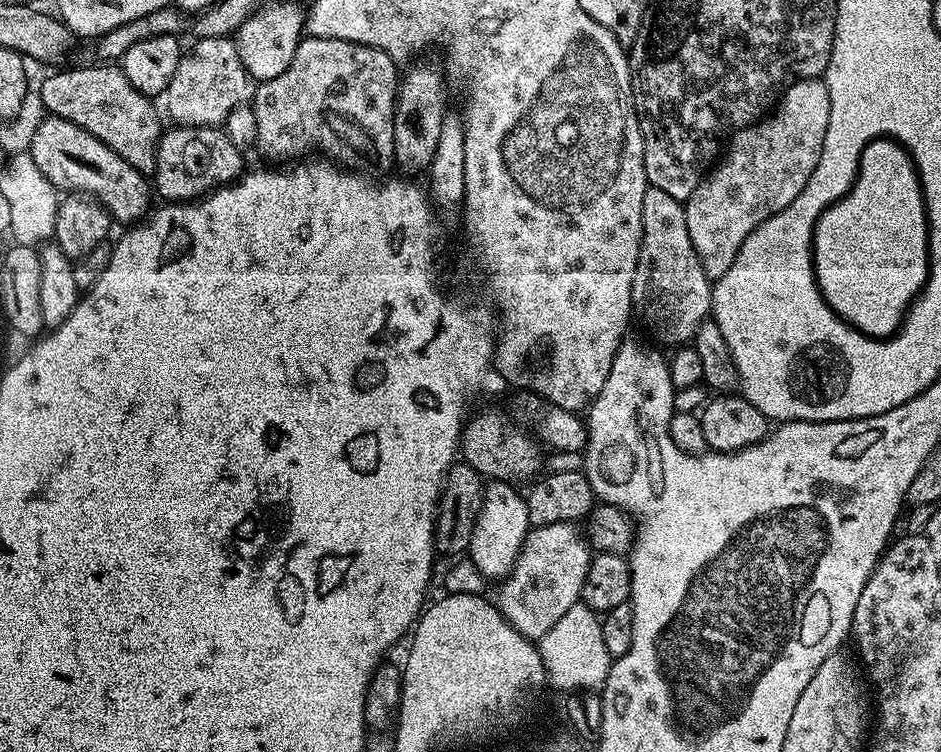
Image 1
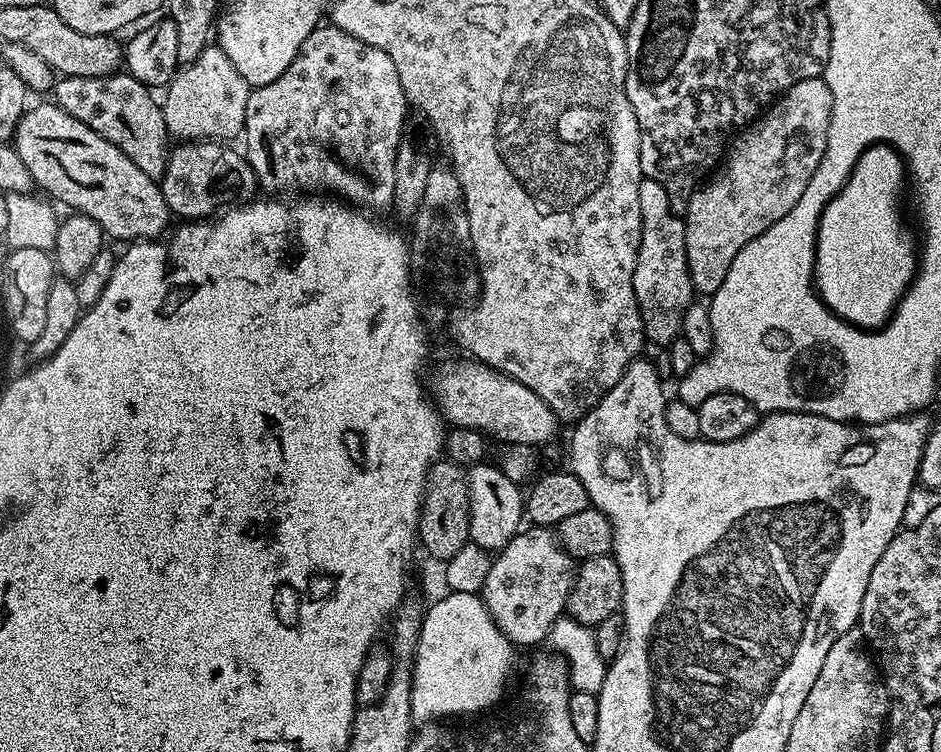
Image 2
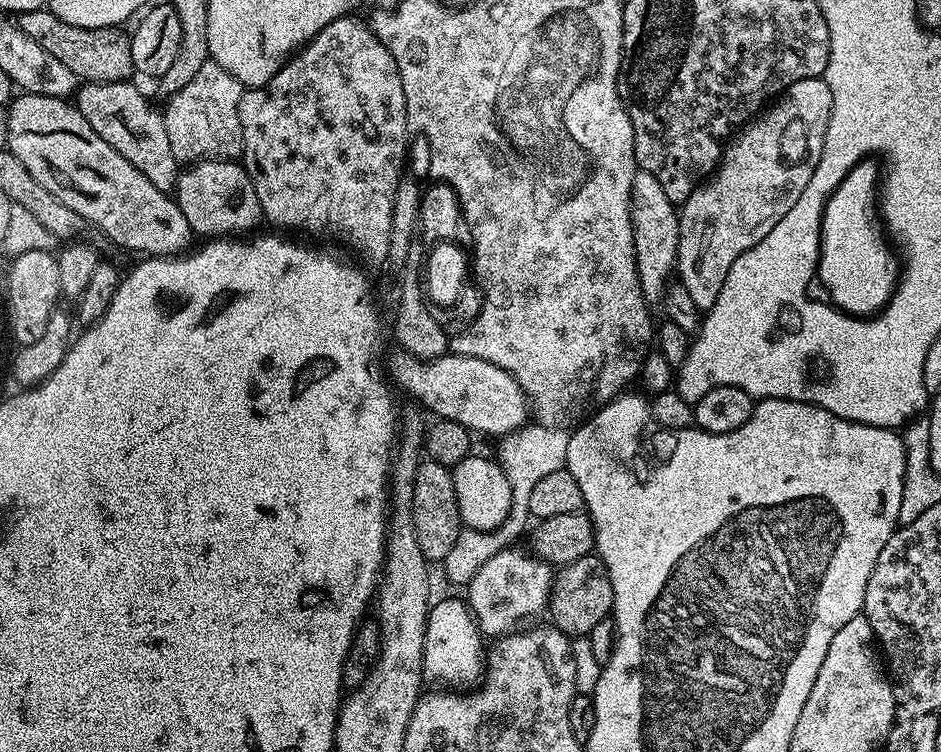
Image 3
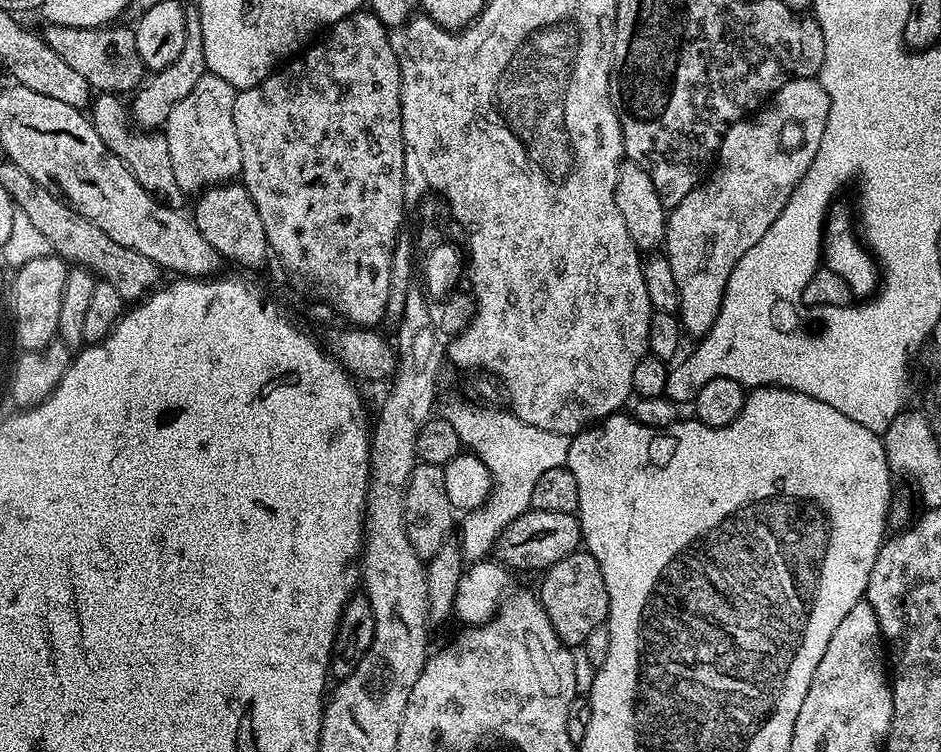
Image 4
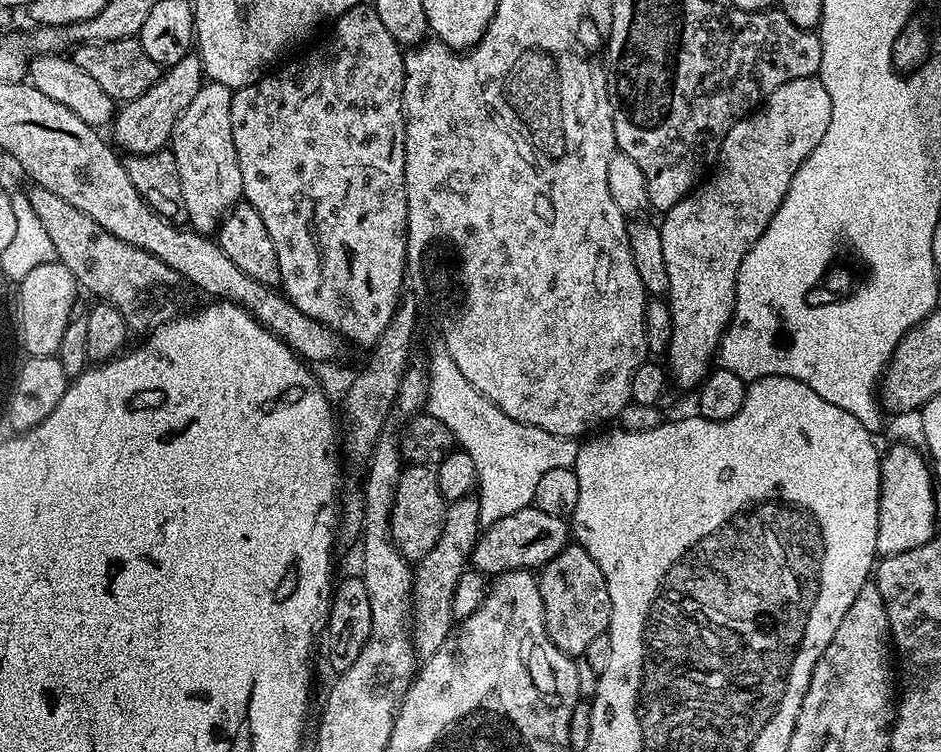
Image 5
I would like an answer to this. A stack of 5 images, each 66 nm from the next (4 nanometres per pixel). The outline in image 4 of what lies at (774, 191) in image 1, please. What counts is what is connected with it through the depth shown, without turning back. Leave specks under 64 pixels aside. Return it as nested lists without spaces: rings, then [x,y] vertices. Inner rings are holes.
[[[798,78],[797,80],[786,82],[786,86],[782,86],[777,90],[776,95],[772,97],[767,106],[761,107],[751,118],[739,120],[737,124],[730,126],[730,130],[726,130],[726,134],[720,143],[718,159],[715,161],[710,175],[697,188],[690,190],[690,194],[686,194],[686,198],[682,198],[682,202],[678,202],[676,208],[668,212],[668,225],[666,226],[662,252],[663,255],[667,256],[670,262],[670,270],[674,270],[674,279],[678,282],[678,294],[680,295],[678,315],[681,324],[684,325],[685,333],[689,337],[701,338],[712,331],[714,322],[718,318],[718,310],[722,306],[726,282],[730,282],[730,274],[734,270],[734,266],[738,266],[738,258],[742,258],[742,254],[746,254],[746,250],[750,250],[750,246],[756,245],[762,239],[762,234],[766,234],[766,230],[770,230],[770,226],[774,226],[774,218],[778,218],[778,214],[782,214],[786,202],[790,202],[790,194],[794,194],[798,182],[802,182],[806,170],[810,170],[810,166],[816,161],[816,155],[822,142],[822,134],[826,130],[826,118],[829,110],[830,98],[826,94],[826,90],[821,86],[819,79]]]

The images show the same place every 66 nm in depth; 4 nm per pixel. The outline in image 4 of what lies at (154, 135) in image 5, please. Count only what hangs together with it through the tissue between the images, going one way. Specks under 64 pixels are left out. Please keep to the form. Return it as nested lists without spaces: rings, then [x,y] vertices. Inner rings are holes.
[[[185,7],[184,17],[186,18],[186,43],[178,53],[178,58],[174,58],[174,62],[170,62],[170,66],[166,66],[162,71],[149,75],[131,97],[132,118],[145,130],[163,129],[165,122],[170,118],[170,110],[174,110],[174,106],[182,102],[182,98],[186,98],[190,90],[194,90],[198,78],[202,78],[208,72],[206,50],[202,46],[199,7]]]

